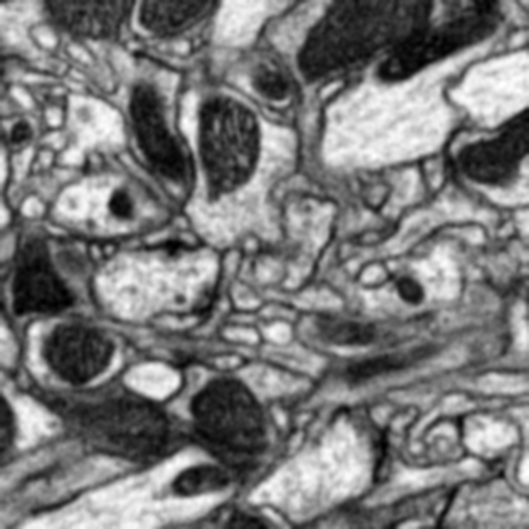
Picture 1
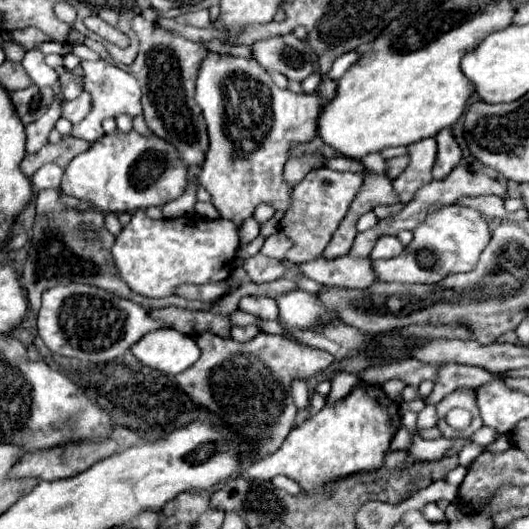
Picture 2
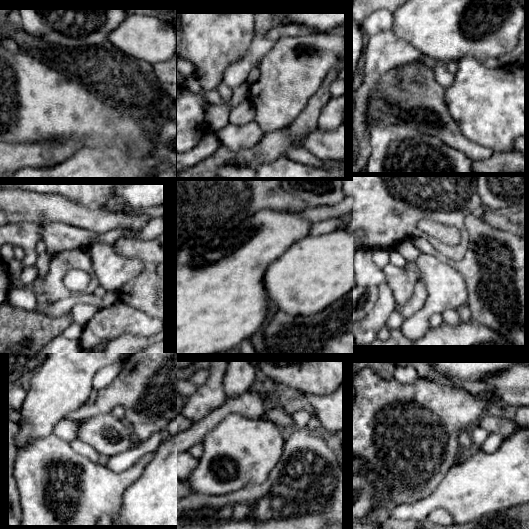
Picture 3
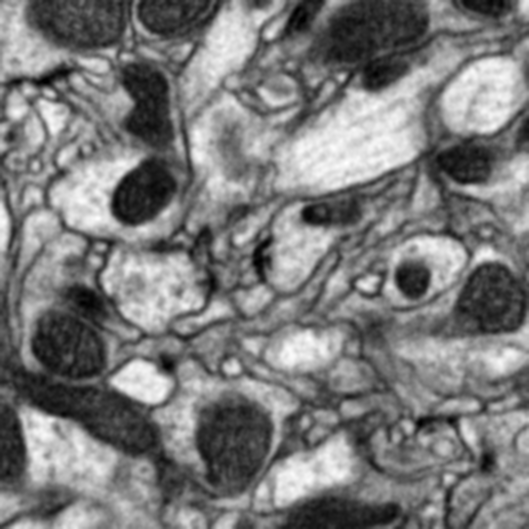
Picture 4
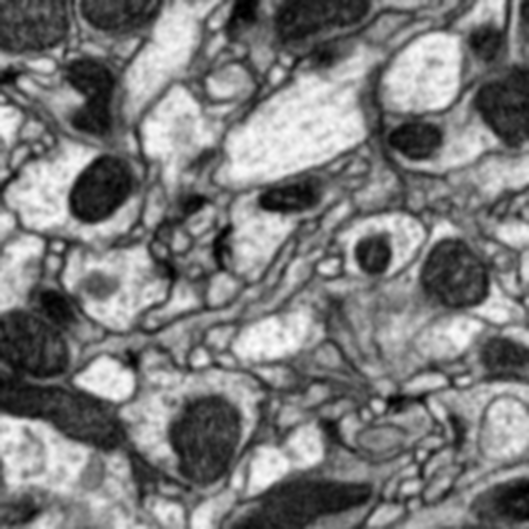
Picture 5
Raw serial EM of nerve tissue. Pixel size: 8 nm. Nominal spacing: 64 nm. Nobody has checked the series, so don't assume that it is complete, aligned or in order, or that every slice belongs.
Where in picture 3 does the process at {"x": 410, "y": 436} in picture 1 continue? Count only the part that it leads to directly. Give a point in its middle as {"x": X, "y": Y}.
{"x": 59, "y": 237}

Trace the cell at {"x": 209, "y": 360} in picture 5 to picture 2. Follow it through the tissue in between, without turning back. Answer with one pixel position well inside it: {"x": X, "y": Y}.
{"x": 240, "y": 335}

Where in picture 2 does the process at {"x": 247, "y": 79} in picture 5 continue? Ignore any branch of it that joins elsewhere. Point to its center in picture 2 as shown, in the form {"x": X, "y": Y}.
{"x": 286, "y": 54}

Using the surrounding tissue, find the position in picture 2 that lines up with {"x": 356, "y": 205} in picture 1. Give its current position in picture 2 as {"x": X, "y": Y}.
{"x": 373, "y": 176}

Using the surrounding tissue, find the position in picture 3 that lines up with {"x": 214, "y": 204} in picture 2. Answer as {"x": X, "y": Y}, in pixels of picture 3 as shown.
{"x": 188, "y": 70}

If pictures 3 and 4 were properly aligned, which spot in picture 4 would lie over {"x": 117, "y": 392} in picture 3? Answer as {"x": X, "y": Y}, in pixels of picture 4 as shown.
{"x": 285, "y": 44}

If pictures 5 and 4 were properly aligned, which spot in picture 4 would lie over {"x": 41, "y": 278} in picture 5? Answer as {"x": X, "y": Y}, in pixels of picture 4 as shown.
{"x": 80, "y": 277}

